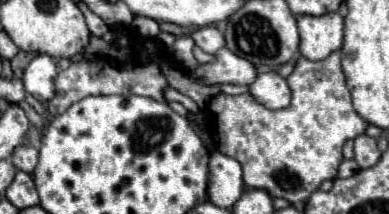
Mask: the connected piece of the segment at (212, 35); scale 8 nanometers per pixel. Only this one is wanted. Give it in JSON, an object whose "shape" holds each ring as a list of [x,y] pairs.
{"shape":[[[208,25],[208,27],[202,27],[202,29],[194,31],[192,39],[206,53],[216,53],[218,49],[224,47],[224,35],[214,25]]]}

